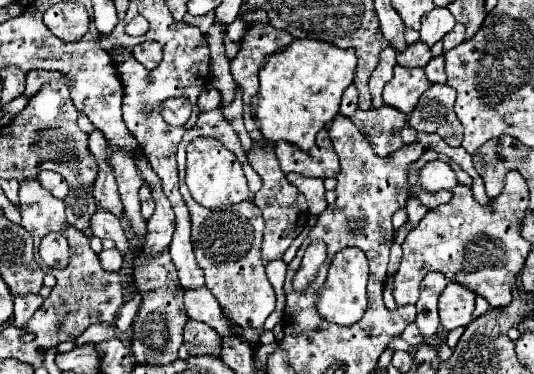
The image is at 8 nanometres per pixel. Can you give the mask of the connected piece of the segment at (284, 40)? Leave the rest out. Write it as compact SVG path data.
M252 22L246 28L246 34L240 42L240 50L232 60L230 72L244 92L244 124L248 132L258 130L250 114L250 100L258 92L258 70L268 54L286 48L290 42L292 35L287 30L278 30L269 24Z

